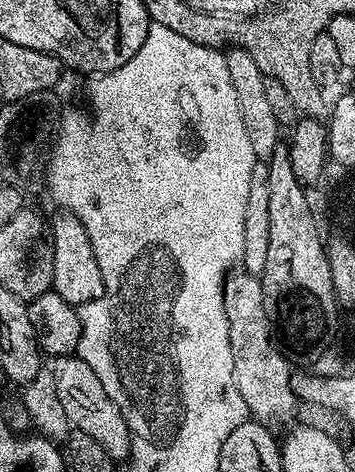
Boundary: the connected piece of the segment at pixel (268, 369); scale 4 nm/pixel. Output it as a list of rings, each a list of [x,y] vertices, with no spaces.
[[[238,268],[227,277],[223,286],[224,312],[228,316],[228,340],[232,348],[232,364],[236,388],[244,396],[247,411],[255,419],[290,418],[300,406],[292,392],[291,363],[279,352],[270,332],[270,321],[264,312],[264,292],[261,281],[253,274]]]

